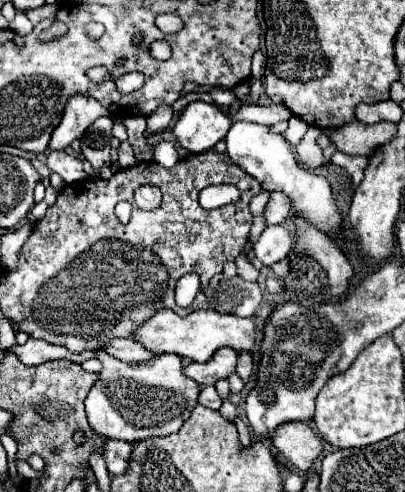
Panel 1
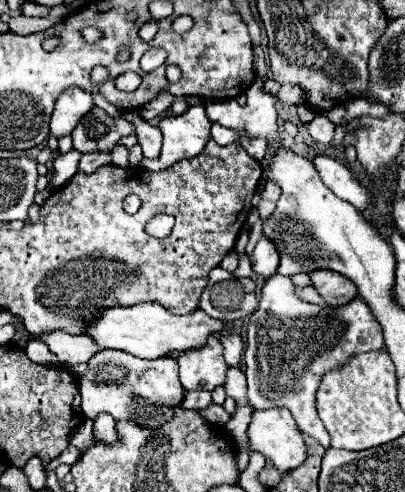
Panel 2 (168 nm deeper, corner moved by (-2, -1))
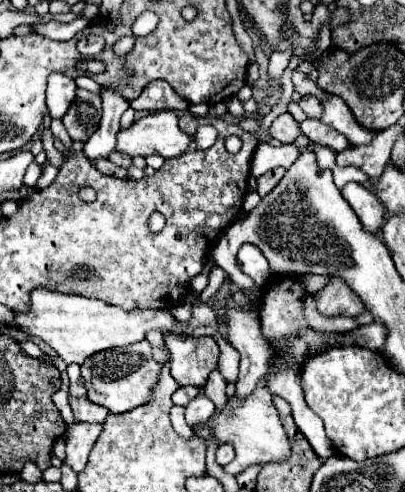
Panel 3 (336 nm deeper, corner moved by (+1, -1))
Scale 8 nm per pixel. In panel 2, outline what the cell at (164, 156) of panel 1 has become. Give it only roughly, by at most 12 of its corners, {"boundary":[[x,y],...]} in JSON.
{"boundary":[[137,110],[123,112],[133,124],[145,158],[159,158],[161,136]]}

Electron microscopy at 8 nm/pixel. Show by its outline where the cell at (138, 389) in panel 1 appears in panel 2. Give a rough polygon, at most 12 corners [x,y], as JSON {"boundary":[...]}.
{"boundary":[[101,350],[79,378],[87,418],[155,428],[185,390],[175,358]]}

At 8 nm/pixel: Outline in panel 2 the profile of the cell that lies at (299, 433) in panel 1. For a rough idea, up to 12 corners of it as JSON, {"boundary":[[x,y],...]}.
{"boundary":[[287,408],[253,410],[249,448],[289,472],[307,446]]}

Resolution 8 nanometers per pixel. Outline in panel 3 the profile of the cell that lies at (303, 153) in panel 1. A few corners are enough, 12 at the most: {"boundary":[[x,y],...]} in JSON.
{"boundary":[[348,182],[340,192],[364,228],[378,232],[382,202],[368,188]]}

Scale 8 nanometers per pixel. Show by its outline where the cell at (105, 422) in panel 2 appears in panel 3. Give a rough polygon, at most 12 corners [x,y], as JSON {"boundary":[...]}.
{"boundary":[[70,398],[78,422],[102,424],[108,408],[88,398]]}

